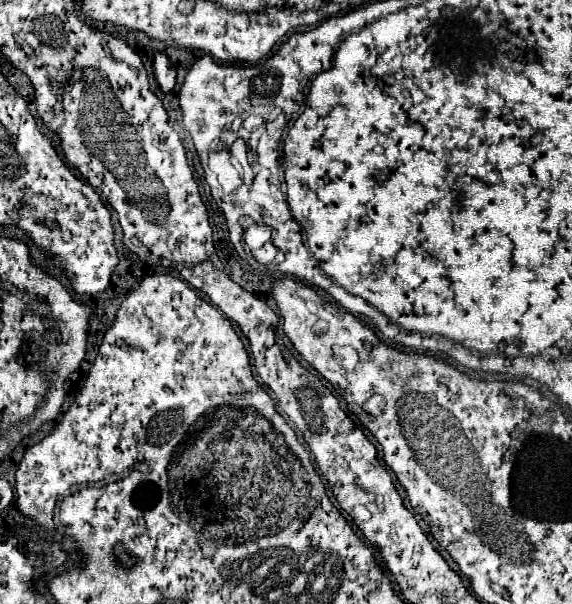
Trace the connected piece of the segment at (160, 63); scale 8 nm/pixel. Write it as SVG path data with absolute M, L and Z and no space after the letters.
M156 54L154 58L154 78L164 94L170 94L176 84L176 70L168 62L166 54Z

